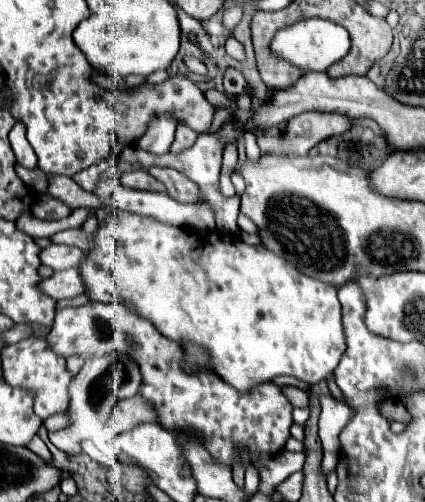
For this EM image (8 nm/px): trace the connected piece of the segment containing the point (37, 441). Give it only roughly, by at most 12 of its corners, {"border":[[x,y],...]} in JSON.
{"border":[[39,436],[27,444],[45,462],[51,462],[51,452]]}

